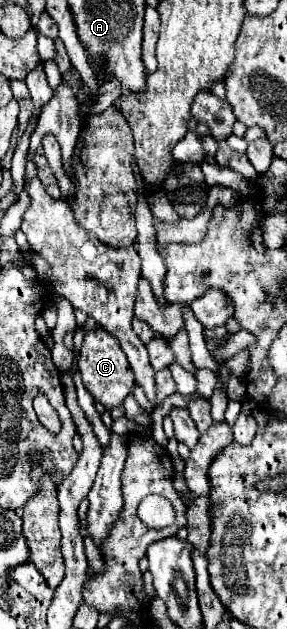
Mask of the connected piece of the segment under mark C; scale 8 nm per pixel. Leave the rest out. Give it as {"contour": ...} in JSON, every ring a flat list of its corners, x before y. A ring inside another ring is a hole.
{"contour":[[94,328,94,330,86,332,84,344,82,344,82,350,80,350,78,368,80,368,82,382,84,382,86,390,94,396,96,402,104,404,108,410,120,406,122,400,134,388,134,376,132,376,130,364,124,356,122,348,120,348,120,342,110,332,106,332,104,328]]}

